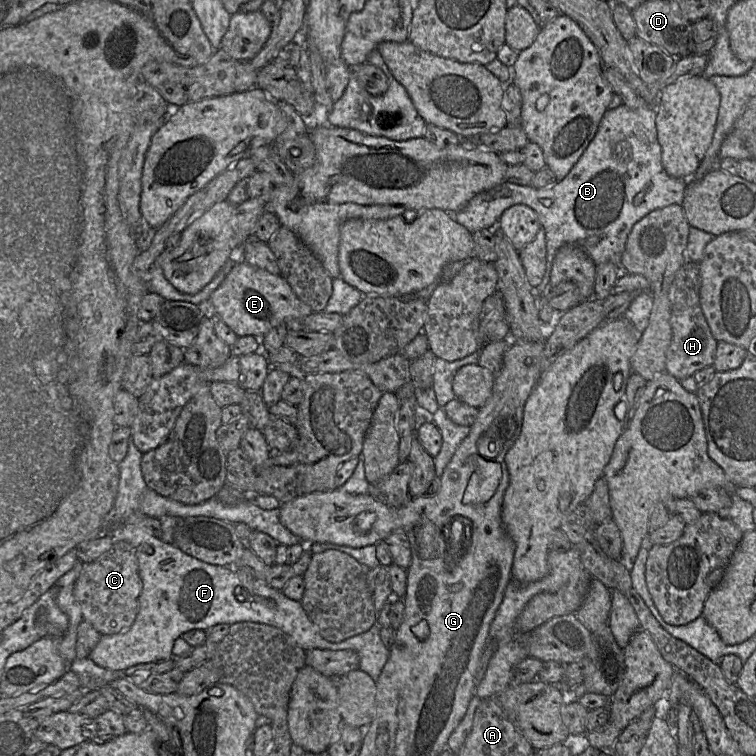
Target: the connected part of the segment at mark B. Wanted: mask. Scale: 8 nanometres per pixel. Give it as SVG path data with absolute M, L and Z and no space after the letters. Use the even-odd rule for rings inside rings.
M622 104L617 108L608 109L600 121L600 124L598 126L594 138L591 140L588 147L582 154L582 156L579 158L579 160L572 167L572 169L564 179L562 179L561 181L557 181L554 185L550 187L541 188L541 189L534 188L531 185L529 186L516 185L504 181L503 183L501 183L500 185L492 189L477 194L468 202L468 204L462 210L452 215L460 225L464 226L467 230L469 230L473 234L482 229L494 229L498 225L499 219L502 216L503 212L513 205L522 204L532 208L537 213L539 221L541 223L541 227L545 232L546 248L547 248L546 271L541 284L535 289L535 293L538 297L544 296L545 288L550 285L554 258L558 250L564 245L575 245L580 247L592 259L595 265L612 262L614 264L621 266L621 258L626 247L628 235L631 232L633 226L650 212L673 204L682 205L684 200L684 193L685 193L685 188L688 180L671 177L664 170L664 167L662 165L662 148L658 141L658 136L657 136L656 115L657 115L656 109L648 105L644 105L637 109L631 109L626 105ZM640 192L645 193L644 199L639 205L635 205L633 203L634 197L636 196L636 194Z

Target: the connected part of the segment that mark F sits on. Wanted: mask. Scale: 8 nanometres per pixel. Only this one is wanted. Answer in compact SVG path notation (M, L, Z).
M122 524L112 530L110 534L114 535L115 541L124 540L129 542L135 549L136 549L136 555L138 556L138 561L147 561L149 563L148 570L144 570L145 573L145 585L142 586L142 591L139 596L139 610L138 614L135 618L135 621L133 624L126 630L121 631L119 633L115 634L103 634L101 635L101 638L97 645L93 648L93 650L90 652L89 657L99 666L115 670L115 671L125 671L126 669L135 666L137 664L141 663L151 663L151 662L158 662L162 660L166 660L173 657L172 648L174 645L174 642L177 638L181 637L181 635L187 631L190 631L192 629L199 629L204 631L209 631L213 626L221 623L226 623L228 625L232 625L236 622L241 621L247 621L247 622L256 622L256 623L263 623L268 624L274 627L277 627L281 629L283 632L289 634L293 639L297 642L297 644L304 649L305 651L311 650L311 649L325 649L325 650L346 650L350 649L357 653L359 657L359 664L358 669L366 672L375 682L378 680L382 669L384 665L386 664L388 658L389 658L389 649L385 647L383 644L381 637L380 637L380 627L378 624L374 624L372 627L370 627L366 632L363 632L361 634L355 635L353 637L350 637L348 639L345 639L341 642L329 642L325 640L320 632L318 627L309 619L307 614L305 613L301 602L300 601L294 601L288 597L286 597L282 591L276 590L272 587L270 587L265 581L254 579L252 582L242 582L236 575L235 569L231 569L225 566L220 565L212 565L208 564L206 562L200 561L186 553L184 553L181 549L179 549L174 543L167 543L161 540L160 538L156 537L152 534L152 537L149 537L148 534L140 531L139 529L132 527L132 526L123 526Z

